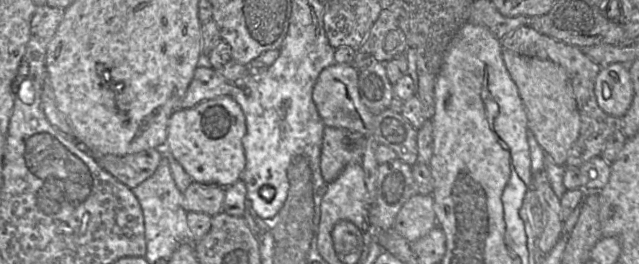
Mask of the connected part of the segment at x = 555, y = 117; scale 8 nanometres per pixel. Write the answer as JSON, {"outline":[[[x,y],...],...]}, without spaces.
{"outline":[[[504,48],[502,56],[526,109],[528,129],[545,154],[557,165],[564,166],[580,132],[579,111],[567,72],[553,61],[521,56]]]}

